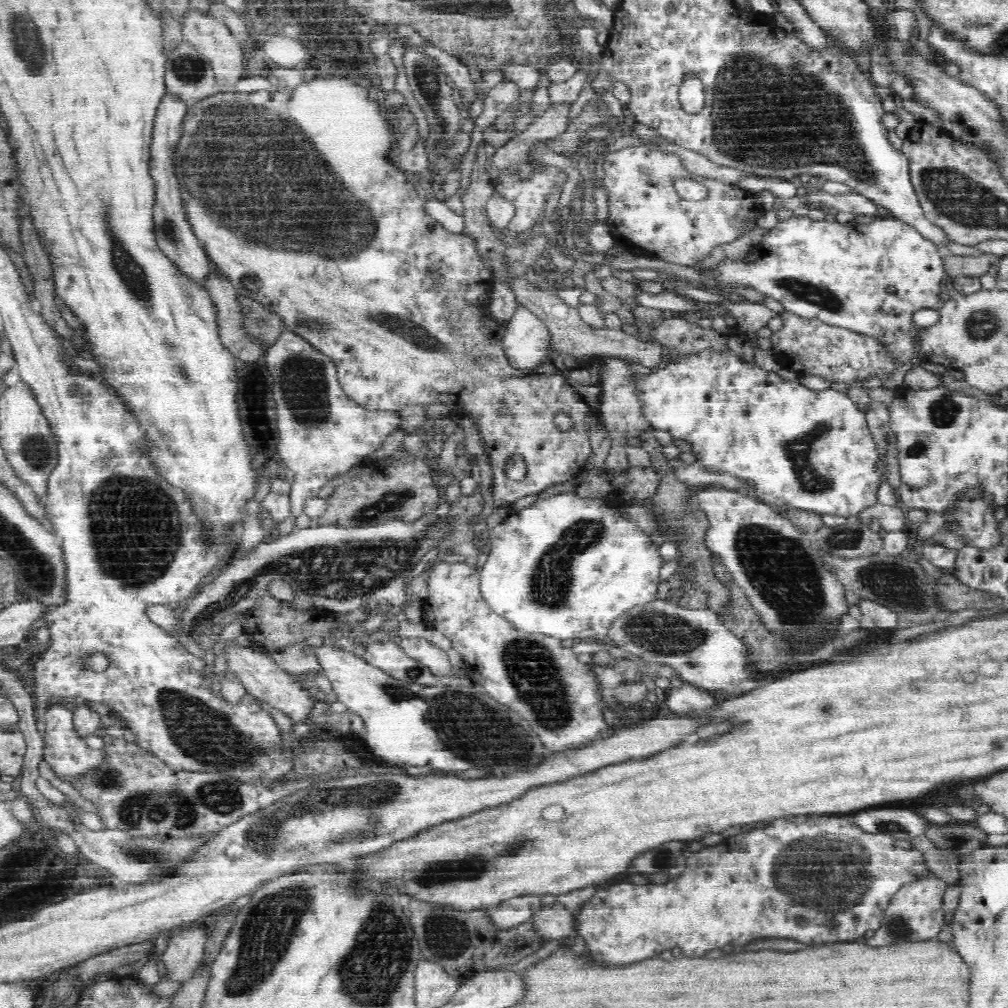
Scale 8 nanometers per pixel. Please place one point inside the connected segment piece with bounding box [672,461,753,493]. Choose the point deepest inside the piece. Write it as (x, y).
(693, 474)

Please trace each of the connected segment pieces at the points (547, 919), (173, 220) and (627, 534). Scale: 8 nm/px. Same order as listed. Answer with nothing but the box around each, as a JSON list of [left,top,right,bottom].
[[532,903,574,942],[150,91,211,285],[479,492,663,642]]

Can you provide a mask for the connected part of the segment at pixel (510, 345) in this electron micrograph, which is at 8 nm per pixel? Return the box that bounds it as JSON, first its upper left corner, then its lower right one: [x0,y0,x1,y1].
[502,312,551,368]

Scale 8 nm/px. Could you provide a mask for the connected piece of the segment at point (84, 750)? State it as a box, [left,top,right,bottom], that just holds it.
[43,703,105,783]

